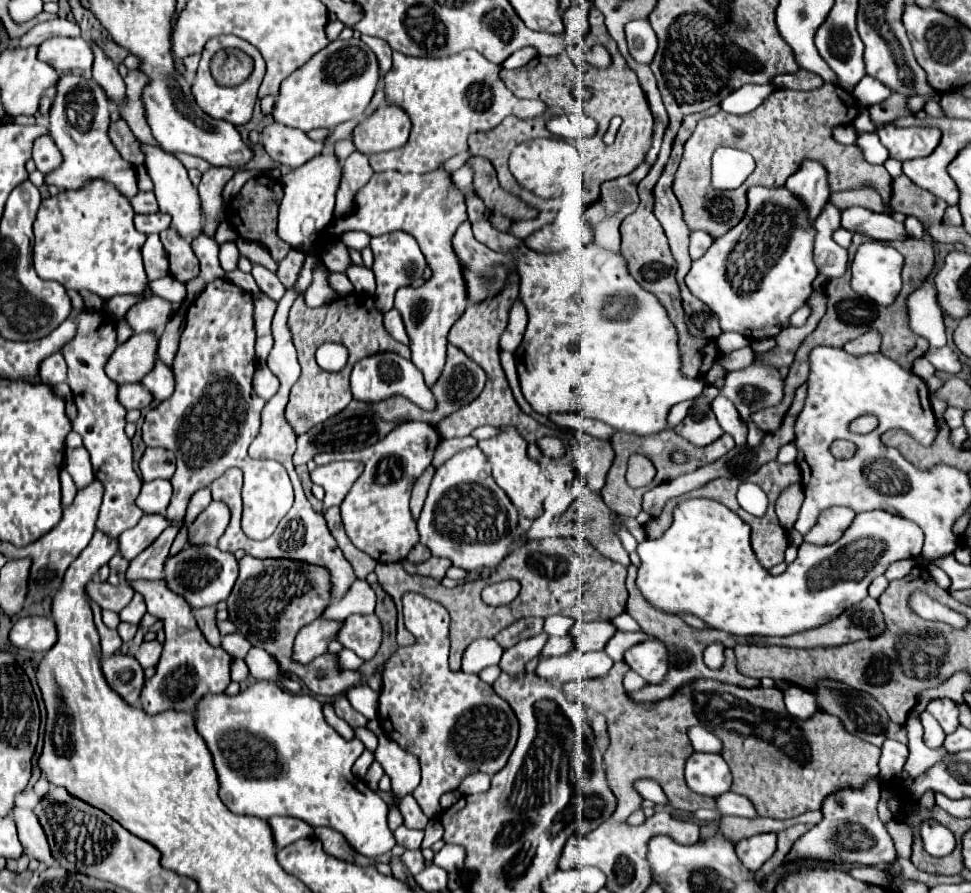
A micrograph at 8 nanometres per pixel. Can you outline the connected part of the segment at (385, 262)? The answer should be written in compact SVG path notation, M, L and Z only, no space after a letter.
M395 231L383 237L373 237L369 243L371 251L373 251L373 273L375 273L375 281L377 281L377 309L381 313L387 313L393 309L393 295L399 287L403 285L411 285L413 281L423 277L423 269L425 269L425 257L421 255L415 239L411 235L405 235L403 231Z

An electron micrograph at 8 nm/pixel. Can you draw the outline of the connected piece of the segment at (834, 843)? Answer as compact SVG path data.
M867 779L861 787L843 787L825 797L821 805L823 819L803 837L799 837L785 857L783 865L801 859L815 859L827 863L851 863L851 865L891 865L895 861L893 839L885 825L877 817L877 803L881 797L881 779Z

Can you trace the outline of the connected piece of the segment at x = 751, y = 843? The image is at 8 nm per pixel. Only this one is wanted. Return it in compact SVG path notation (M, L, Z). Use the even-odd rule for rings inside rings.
M761 833L747 839L741 839L735 845L735 853L739 861L751 871L759 871L761 865L775 853L777 849L777 833Z

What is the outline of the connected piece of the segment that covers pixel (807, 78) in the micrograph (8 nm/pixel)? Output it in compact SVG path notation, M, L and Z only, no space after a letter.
M797 71L791 75L777 75L771 85L775 87L783 87L783 89L799 89L799 91L809 91L819 87L819 75L813 75L811 71Z

